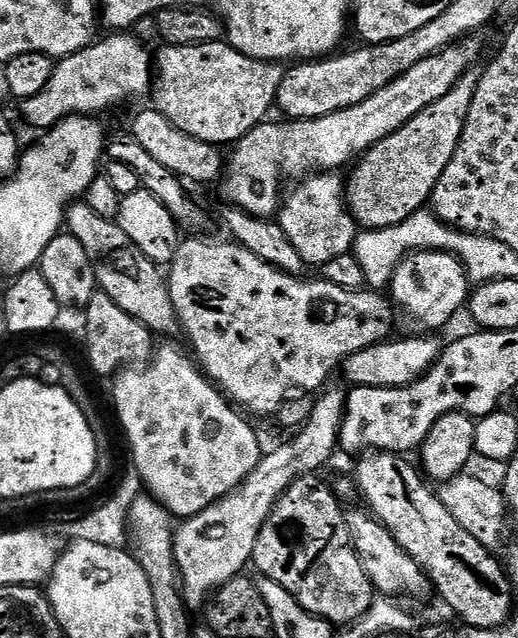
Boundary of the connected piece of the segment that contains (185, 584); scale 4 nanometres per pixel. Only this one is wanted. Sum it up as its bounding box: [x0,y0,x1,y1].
[175,388,347,609]

